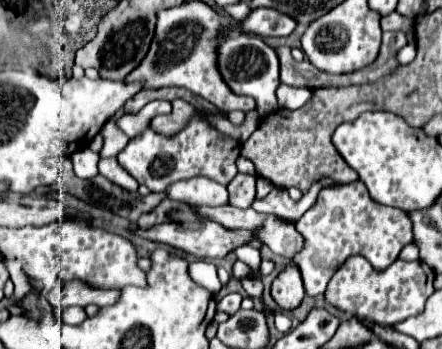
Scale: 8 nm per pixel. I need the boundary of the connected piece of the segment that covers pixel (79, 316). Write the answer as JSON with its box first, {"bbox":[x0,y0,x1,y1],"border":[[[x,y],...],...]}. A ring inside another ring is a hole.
{"bbox":[56,307,86,325],"border":[[[66,307],[66,309],[56,309],[56,317],[60,323],[80,325],[86,319],[86,313],[82,307]]]}

